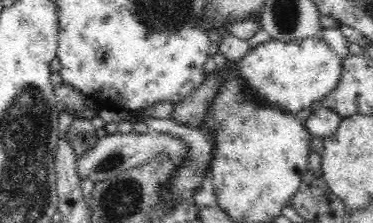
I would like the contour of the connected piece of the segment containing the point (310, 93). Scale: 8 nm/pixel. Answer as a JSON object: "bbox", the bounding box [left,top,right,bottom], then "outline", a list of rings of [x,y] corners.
{"bbox":[238,35,342,115],"outline":[[[319,35],[296,42],[270,39],[250,48],[247,56],[238,61],[238,75],[253,100],[293,115],[333,92],[341,73],[342,59]]]}

